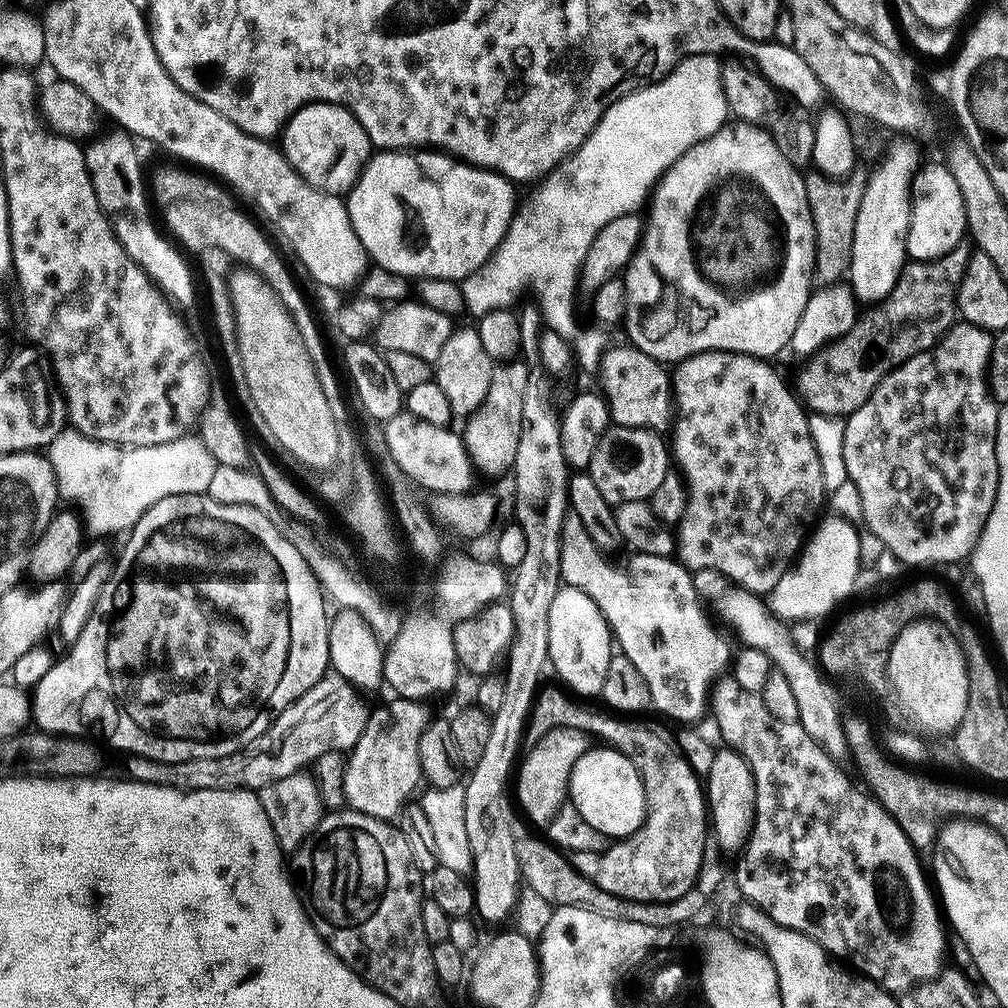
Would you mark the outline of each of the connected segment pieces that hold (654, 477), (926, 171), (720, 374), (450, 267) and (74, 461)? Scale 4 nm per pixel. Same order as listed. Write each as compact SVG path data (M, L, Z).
M621 424L609 426L596 443L590 474L598 494L613 506L635 500L651 501L654 490L662 486L662 478L670 471L670 452L651 428L631 428Z
M943 163L928 164L917 173L913 181L912 217L908 227L907 255L912 260L936 260L950 250L961 247L968 223L962 206L962 194L954 174Z
M699 352L696 356L688 356L679 361L670 372L674 401L674 423L670 428L670 437L672 436L670 452L686 489L684 513L680 515L680 522L674 528L675 555L679 563L689 570L704 568L700 570L720 572L733 583L747 589L748 592L757 594L771 593L773 586L782 578L782 574L792 567L796 557L800 554L800 549L804 547L810 535L810 529L821 515L820 503L824 504L826 500L822 466L819 464L818 451L815 450L815 444L811 440L808 425L809 413L798 399L797 393L789 385L788 389L784 385L783 378L768 364L771 363L767 359L744 356L741 352Z
M380 150L369 159L368 163L364 165L360 179L352 185L346 196L352 229L358 234L364 251L368 253L369 257L371 257L379 267L385 268L387 272L397 272L400 276L407 276L409 278L455 280L462 282L470 274L474 274L478 271L480 267L496 253L497 246L504 241L504 235L508 233L508 227L512 221L514 209L517 207L516 196L512 193L513 185L496 172L490 172L487 168L473 168L471 164L465 164L455 158L449 158L444 154L433 155L436 157L434 157L433 160L426 161L425 164L416 156L419 155L409 154L404 150Z
M61 430L48 445L46 458L56 474L59 499L80 507L83 527L92 538L127 533L146 509L167 496L207 493L218 467L210 450L192 434L165 444L129 448L92 440L75 430Z

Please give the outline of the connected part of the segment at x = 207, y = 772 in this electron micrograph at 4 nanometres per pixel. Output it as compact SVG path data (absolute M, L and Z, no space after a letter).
M325 674L313 688L306 690L306 694L302 694L294 703L282 709L268 725L268 729L258 738L254 738L254 742L243 752L222 754L222 758L194 758L173 764L160 764L157 760L148 760L144 756L132 756L129 759L127 775L133 780L141 780L143 784L161 784L167 788L181 788L184 792L265 788L267 784L273 784L275 780L281 780L290 774L315 765L322 754L344 752L354 747L358 738L369 727L368 708L360 701L358 693L360 692L357 686L351 684L346 678L335 674Z

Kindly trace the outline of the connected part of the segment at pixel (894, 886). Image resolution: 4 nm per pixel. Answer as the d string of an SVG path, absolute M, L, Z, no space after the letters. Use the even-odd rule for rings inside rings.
M724 674L719 677L712 684L710 688L710 714L716 721L718 722L718 730L722 730L722 741L731 751L738 752L740 756L745 760L746 763L750 766L750 770L752 771L752 777L754 777L754 786L756 787L756 819L753 821L752 830L750 833L750 837L746 842L746 849L743 851L744 855L744 870L737 876L736 884L740 887L740 892L745 901L750 904L756 904L760 907L760 909L765 912L770 919L774 922L778 922L778 926L786 926L790 930L794 930L795 932L801 932L804 936L808 936L814 942L818 942L821 946L828 951L829 956L833 958L841 958L840 956L845 956L846 959L849 960L847 963L851 965L853 969L859 975L869 979L876 981L877 984L880 985L881 988L886 992L890 992L893 994L902 994L907 990L914 988L917 984L932 979L932 977L936 976L942 970L942 963L940 964L940 959L943 956L946 956L946 933L944 934L944 928L946 932L946 924L942 919L941 909L938 907L937 897L934 895L933 889L930 887L929 877L926 875L924 877L924 872L920 869L920 860L918 857L918 852L915 848L913 848L911 842L908 840L906 834L900 828L898 822L895 821L894 817L891 816L879 803L879 801L873 798L867 791L861 790L858 792L854 785L848 784L848 780L844 777L844 772L839 763L837 761L830 759L823 750L820 749L819 746L814 742L814 738L810 738L810 734L806 734L806 730L803 726L801 726L798 722L782 722L781 720L776 720L774 718L774 714L770 714L770 710L766 710L766 706L762 702L762 698L760 697L759 692L751 692L750 690L742 690L742 686L738 686L738 682L733 678L730 674Z

